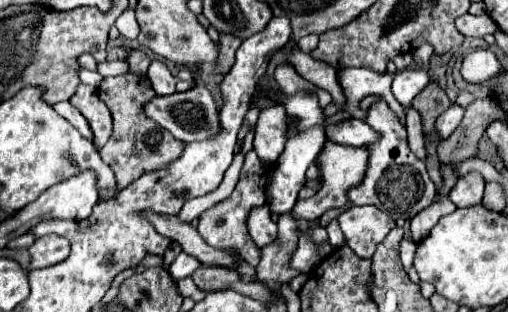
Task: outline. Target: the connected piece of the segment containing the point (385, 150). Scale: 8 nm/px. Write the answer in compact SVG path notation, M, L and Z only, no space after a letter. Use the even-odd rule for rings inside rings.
M379 100L371 106L369 110L369 118L367 124L381 136L377 142L369 144L369 160L367 160L367 172L365 178L359 186L349 190L349 200L355 206L377 206L383 212L387 212L391 218L413 218L415 214L419 214L423 208L427 208L435 196L437 196L437 188L433 184L433 180L429 178L427 170L425 170L425 162L421 162L407 144L407 130L405 126L397 120L395 112L387 106L385 100ZM401 160L415 160L409 164L403 164Z

